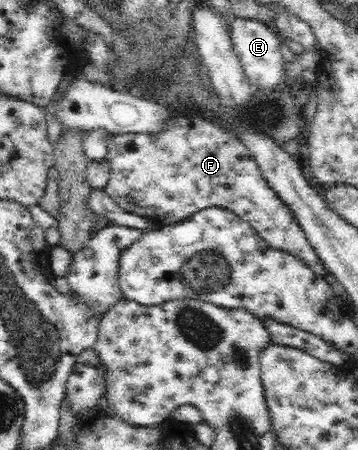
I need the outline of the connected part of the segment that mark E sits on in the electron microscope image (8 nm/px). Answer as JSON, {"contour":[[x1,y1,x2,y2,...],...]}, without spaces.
{"contour":[[235,17,229,23,230,36,234,52,238,55,245,75,254,87,261,89,286,89,284,58,281,54,281,37,268,23]]}

